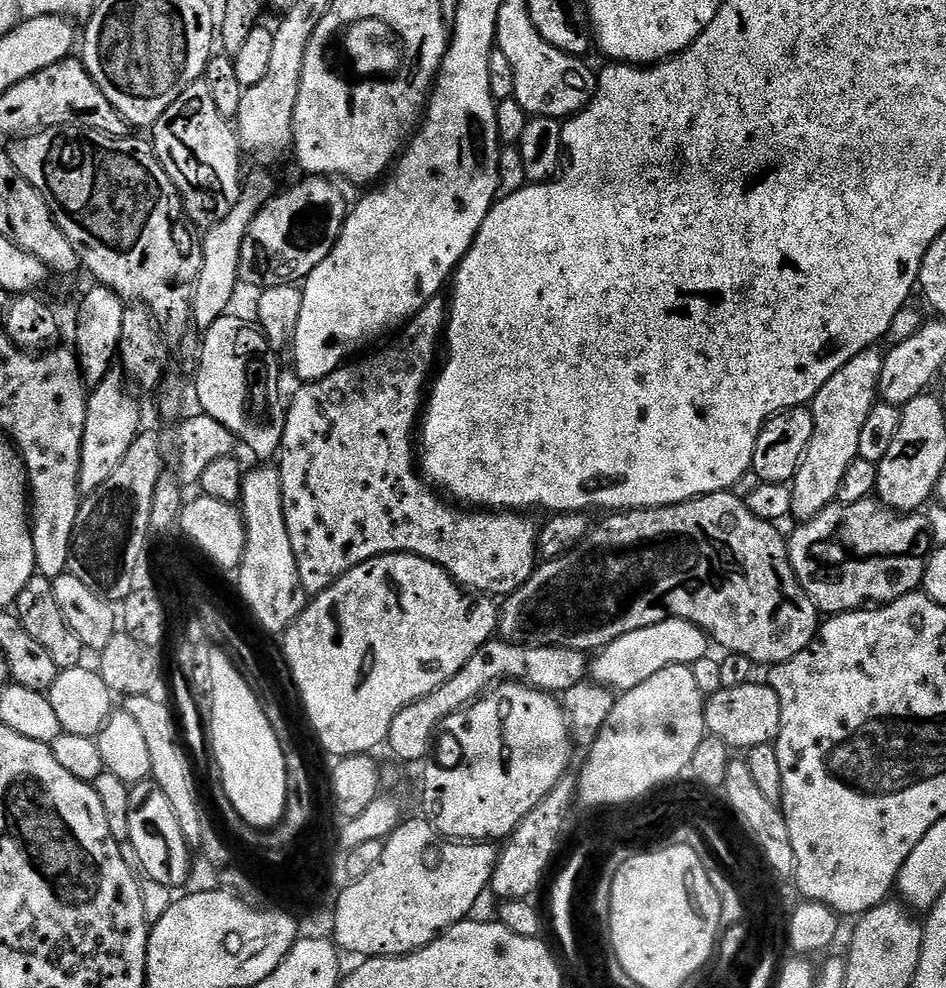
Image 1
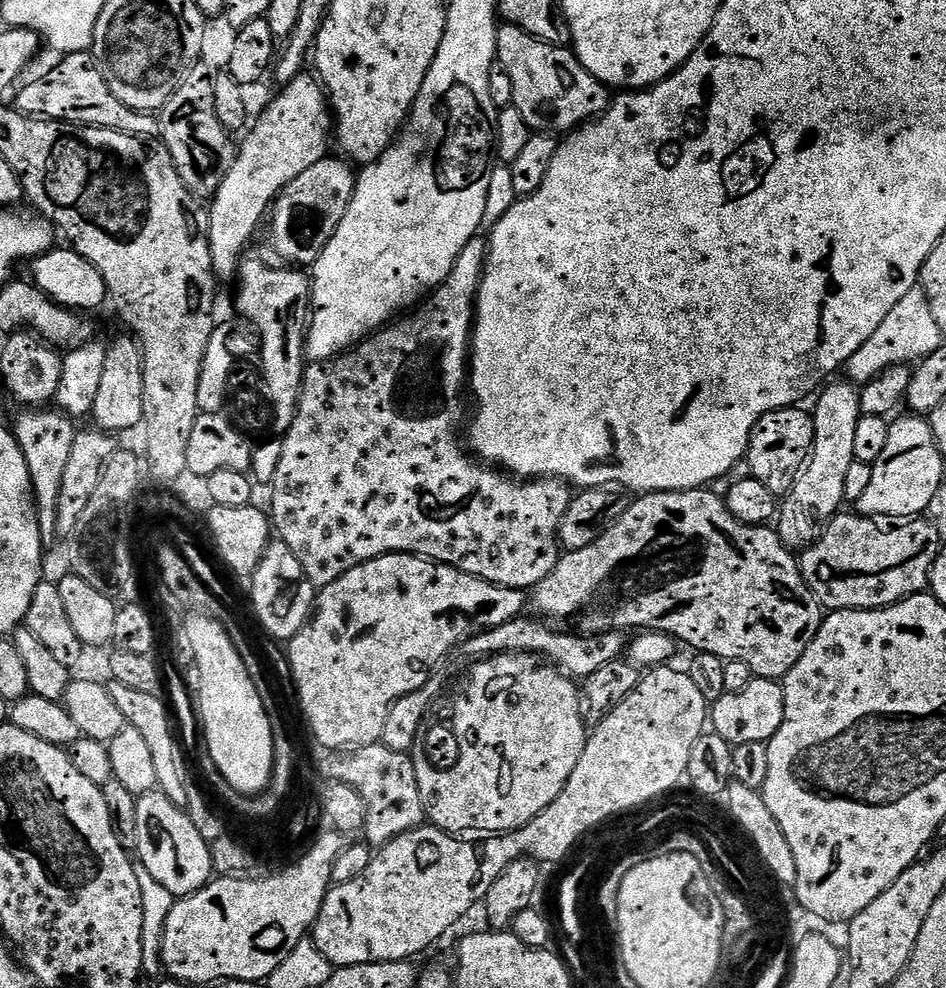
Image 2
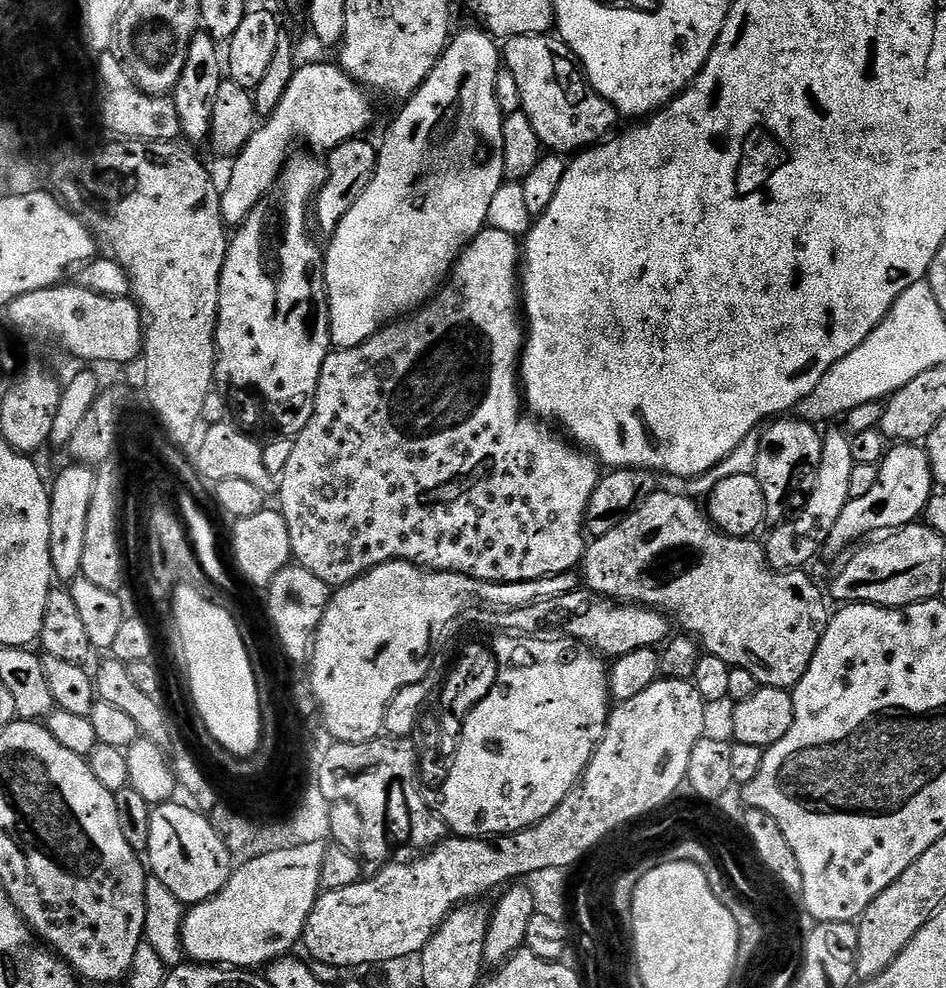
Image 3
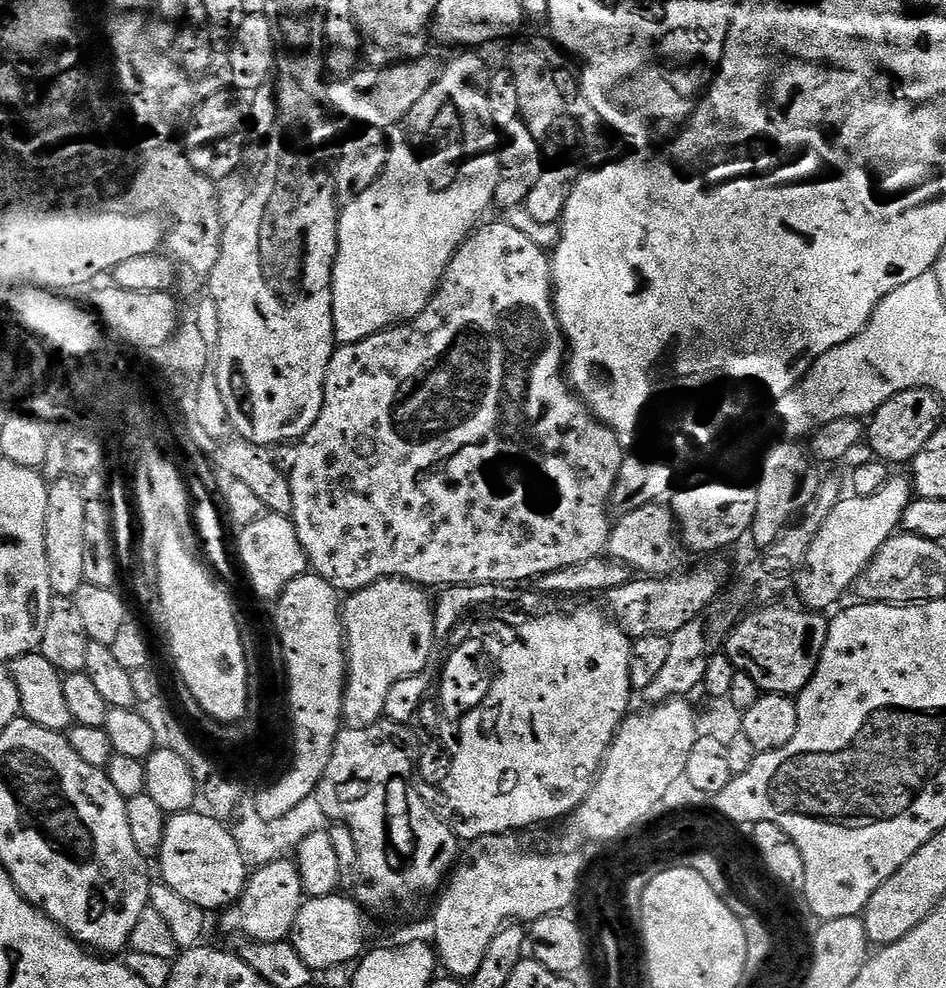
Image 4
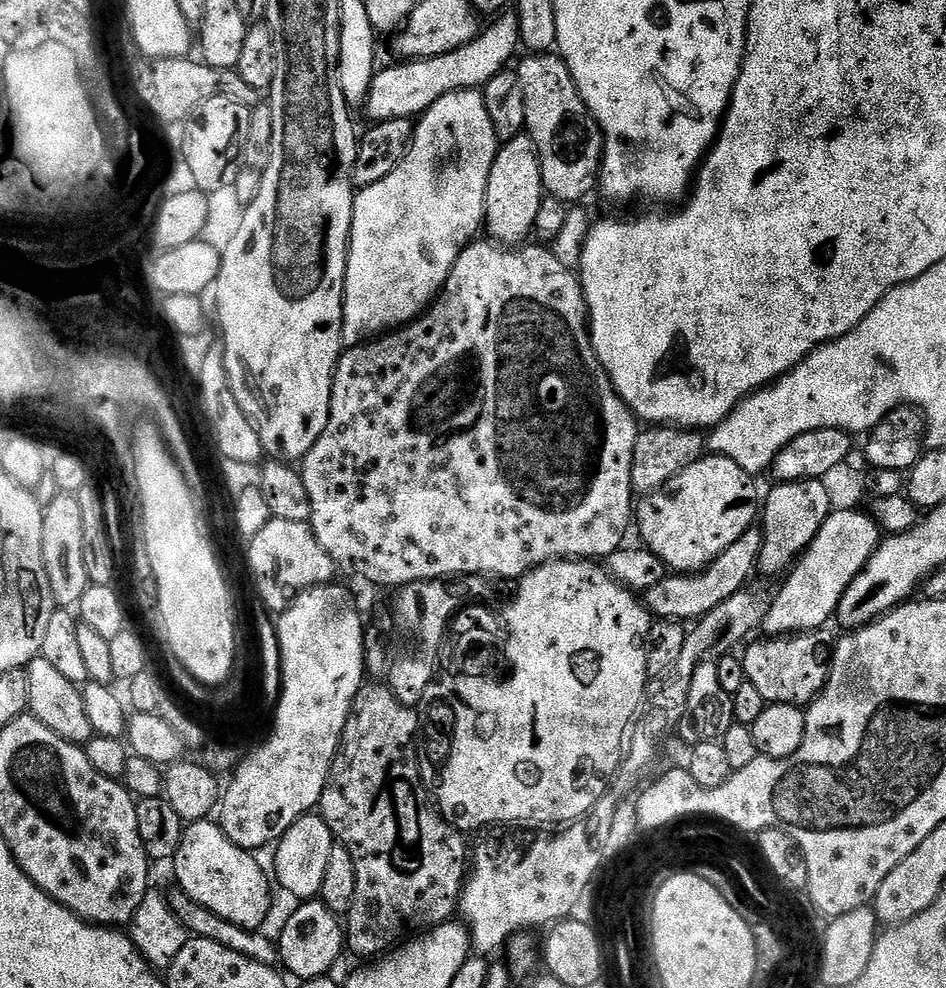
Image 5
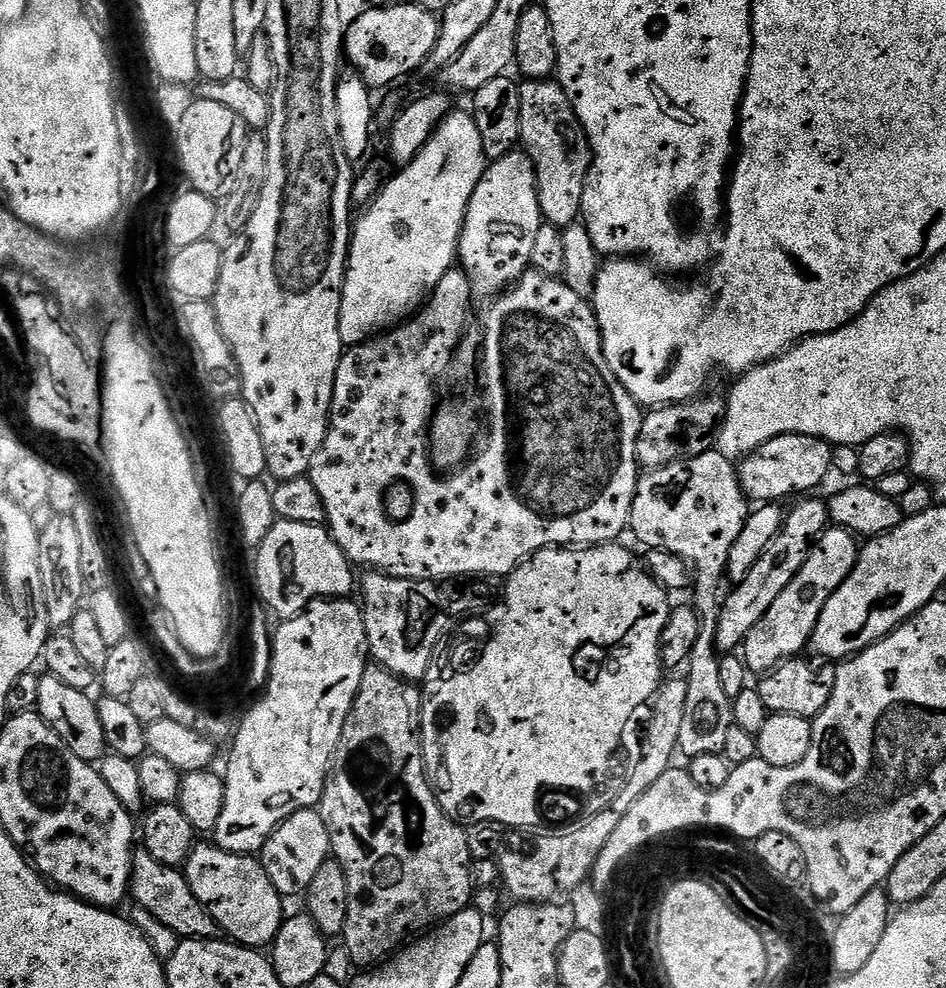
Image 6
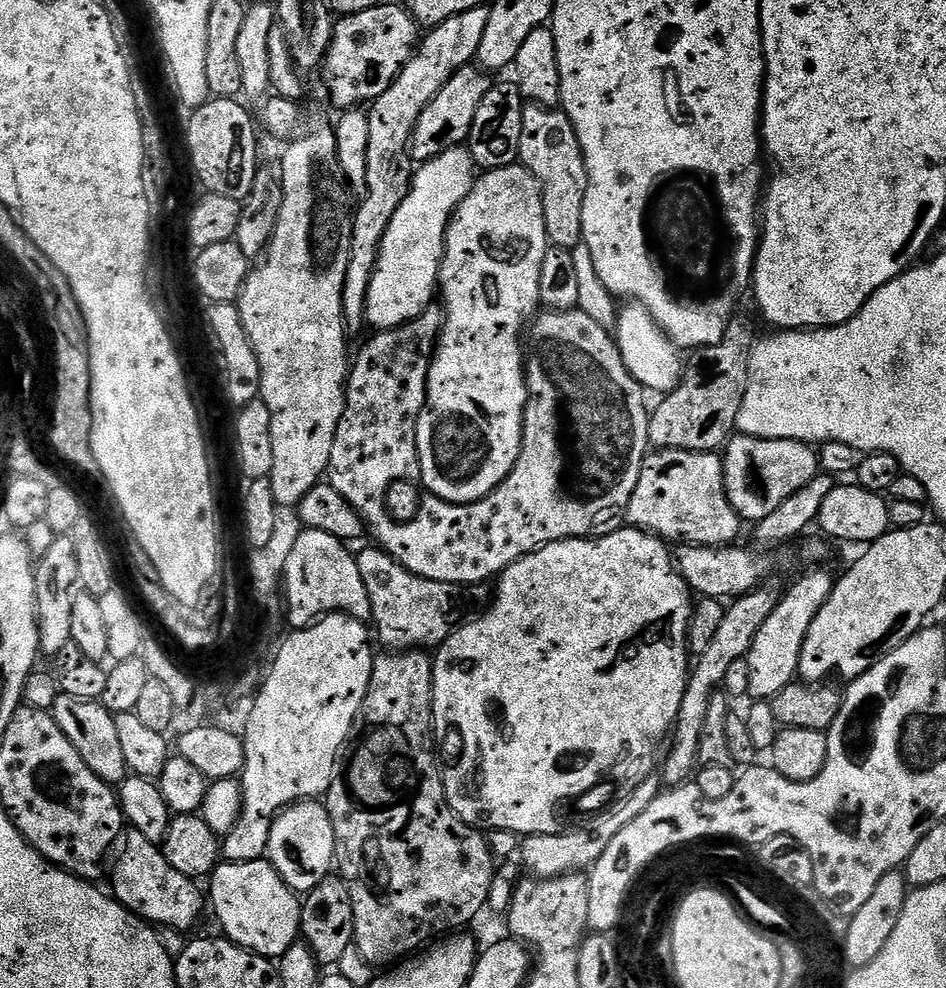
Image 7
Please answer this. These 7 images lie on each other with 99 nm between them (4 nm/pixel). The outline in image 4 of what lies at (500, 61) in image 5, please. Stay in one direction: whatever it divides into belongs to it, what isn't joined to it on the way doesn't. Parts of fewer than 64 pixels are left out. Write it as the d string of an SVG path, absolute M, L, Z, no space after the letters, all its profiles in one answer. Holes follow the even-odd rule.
M428 59L406 60L403 64L394 64L386 68L364 66L364 69L361 67L346 76L333 79L333 84L331 81L326 88L327 107L337 117L345 116L346 119L360 124L356 126L391 130L403 122L406 114L414 110L414 106L418 106L422 94L426 94L426 90L430 90L440 77L441 65L438 66Z

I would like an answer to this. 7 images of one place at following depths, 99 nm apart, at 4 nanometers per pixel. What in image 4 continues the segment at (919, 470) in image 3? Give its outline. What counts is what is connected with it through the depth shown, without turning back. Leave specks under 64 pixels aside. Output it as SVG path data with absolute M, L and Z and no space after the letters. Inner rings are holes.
M893 475L878 494L845 495L822 522L822 530L810 542L806 562L794 581L799 603L809 610L835 609L847 592L853 591L856 579L868 568L868 563L882 550L891 536L897 535L906 506L914 499L912 481L907 475Z

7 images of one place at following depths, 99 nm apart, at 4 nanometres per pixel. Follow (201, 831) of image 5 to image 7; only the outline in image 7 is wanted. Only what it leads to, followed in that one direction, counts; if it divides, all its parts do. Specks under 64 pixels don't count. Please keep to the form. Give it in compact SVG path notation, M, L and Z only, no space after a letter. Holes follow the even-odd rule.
M267 859L252 861L221 862L210 874L212 880L212 896L210 892L210 908L216 911L216 920L225 937L240 948L249 948L260 956L279 958L292 944L297 943L300 936L300 905L301 897L293 892L290 886L274 870Z

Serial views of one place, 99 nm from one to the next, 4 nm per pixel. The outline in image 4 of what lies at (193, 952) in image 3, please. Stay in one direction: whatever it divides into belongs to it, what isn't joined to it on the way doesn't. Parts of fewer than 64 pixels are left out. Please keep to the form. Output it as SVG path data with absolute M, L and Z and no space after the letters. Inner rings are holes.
M288 858L272 861L257 867L249 875L239 901L231 908L223 909L220 928L224 932L241 932L248 940L274 942L285 939L291 933L294 918L298 918L298 910L305 899L299 867Z

